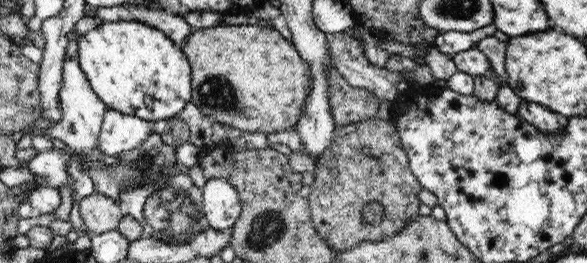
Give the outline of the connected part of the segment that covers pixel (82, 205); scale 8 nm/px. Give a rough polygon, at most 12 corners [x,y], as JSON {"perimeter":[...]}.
{"perimeter":[[98,192],[79,200],[92,234],[117,230],[117,201]]}

